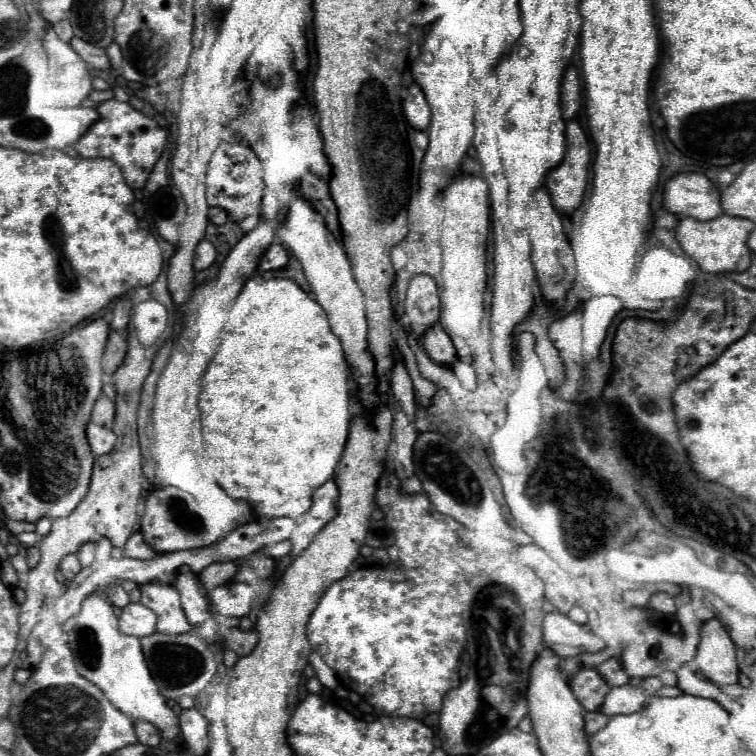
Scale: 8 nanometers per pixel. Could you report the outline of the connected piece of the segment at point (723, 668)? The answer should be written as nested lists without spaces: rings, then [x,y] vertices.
[[[709,619],[701,625],[701,641],[693,659],[693,667],[715,685],[737,683],[739,669],[735,645],[719,619]]]

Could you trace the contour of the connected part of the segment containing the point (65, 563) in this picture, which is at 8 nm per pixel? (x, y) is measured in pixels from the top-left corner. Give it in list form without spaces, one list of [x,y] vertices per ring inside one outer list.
[[[75,553],[65,555],[65,557],[61,559],[59,569],[61,569],[61,573],[63,573],[65,579],[73,579],[73,577],[79,573],[79,569],[81,569],[81,565],[79,565],[79,561],[77,561],[77,555],[75,555]]]

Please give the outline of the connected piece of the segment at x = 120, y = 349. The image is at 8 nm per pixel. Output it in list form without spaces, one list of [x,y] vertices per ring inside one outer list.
[[[111,331],[109,333],[109,341],[107,341],[107,347],[105,347],[105,355],[103,355],[103,369],[107,375],[113,375],[115,369],[119,367],[119,363],[123,361],[125,357],[125,351],[127,351],[127,341],[125,341],[125,335],[121,331]]]

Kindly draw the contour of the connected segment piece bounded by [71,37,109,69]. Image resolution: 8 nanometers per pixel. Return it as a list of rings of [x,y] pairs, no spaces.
[[[79,37],[71,39],[71,47],[81,55],[83,61],[93,65],[95,69],[109,69],[109,59],[107,59],[105,49],[97,47],[97,45],[91,45],[91,43],[87,43],[87,41],[79,39]]]

